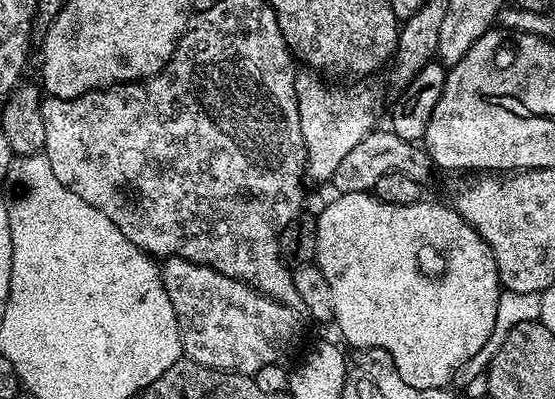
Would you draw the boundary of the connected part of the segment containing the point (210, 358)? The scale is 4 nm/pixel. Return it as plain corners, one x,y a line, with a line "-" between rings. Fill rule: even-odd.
171,257
160,266
160,270
167,299
171,299
171,307
175,307
184,356
203,367
254,376
261,367
280,362
281,356
292,347
293,340
301,329
300,323
297,322
298,310
270,297
264,297
259,290
211,267
196,265
195,262
184,261
181,257

